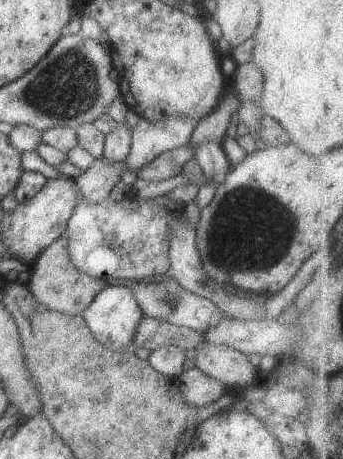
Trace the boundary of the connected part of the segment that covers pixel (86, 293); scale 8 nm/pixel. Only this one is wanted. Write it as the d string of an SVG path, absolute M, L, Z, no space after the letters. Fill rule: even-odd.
M63 232L59 239L55 239L45 247L38 257L29 265L30 281L27 283L30 293L36 297L36 301L50 311L65 313L66 315L79 315L84 313L94 296L106 287L109 282L94 279L80 273L71 260L68 259L68 247L66 233Z

